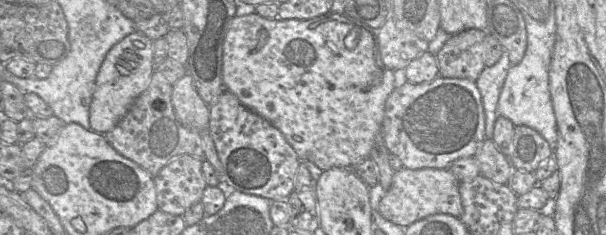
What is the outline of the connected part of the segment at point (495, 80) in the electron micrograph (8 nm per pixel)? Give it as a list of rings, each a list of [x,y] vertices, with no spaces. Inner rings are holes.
[[[504,51],[497,63],[485,67],[475,83],[481,94],[485,112],[485,137],[492,139],[498,117],[497,106],[505,79],[511,68],[509,53]]]

